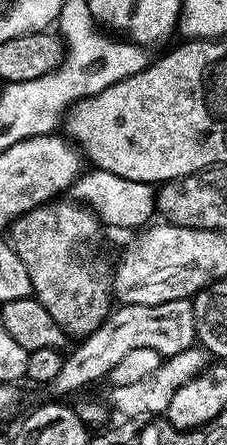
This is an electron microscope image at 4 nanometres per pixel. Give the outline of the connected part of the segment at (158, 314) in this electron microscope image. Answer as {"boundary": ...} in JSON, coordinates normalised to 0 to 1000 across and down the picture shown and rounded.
{"boundary":[[[762,674],[758,679],[705,679],[687,688],[617,688],[612,683],[542,683],[533,688],[507,690],[498,699],[489,699],[485,712],[467,717],[458,726],[423,744],[405,748],[405,753],[374,757],[357,766],[361,773],[344,784],[330,787],[313,800],[295,798],[286,807],[273,811],[273,820],[264,822],[264,840],[247,840],[247,849],[229,849],[229,858],[211,865],[211,881],[225,881],[225,892],[238,894],[291,894],[291,888],[304,881],[335,881],[352,872],[379,872],[392,863],[414,863],[427,854],[463,856],[471,847],[480,847],[485,834],[493,831],[493,822],[511,822],[546,807],[577,787],[621,787],[626,780],[643,780],[648,787],[687,787],[700,796],[718,800],[718,804],[740,800],[771,800],[784,791],[806,791],[811,787],[828,787],[833,782],[859,780],[863,773],[863,715],[855,712],[855,685],[837,674]]]}

